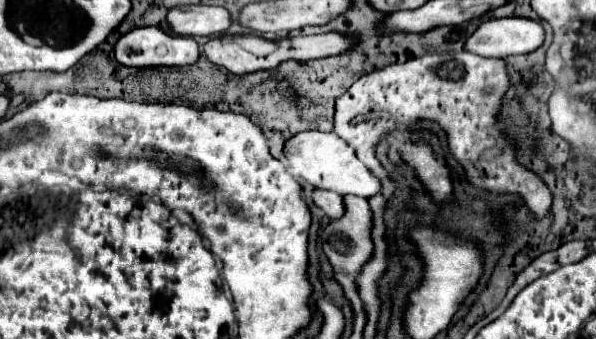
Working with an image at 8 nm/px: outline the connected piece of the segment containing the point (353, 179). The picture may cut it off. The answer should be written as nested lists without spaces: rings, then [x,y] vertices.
[[[301,131],[295,133],[295,137],[289,137],[283,147],[283,155],[291,167],[291,171],[305,181],[309,181],[317,189],[335,191],[339,195],[359,195],[359,197],[371,197],[381,189],[381,183],[373,173],[357,159],[353,149],[339,139],[335,133],[323,133],[323,131]]]

